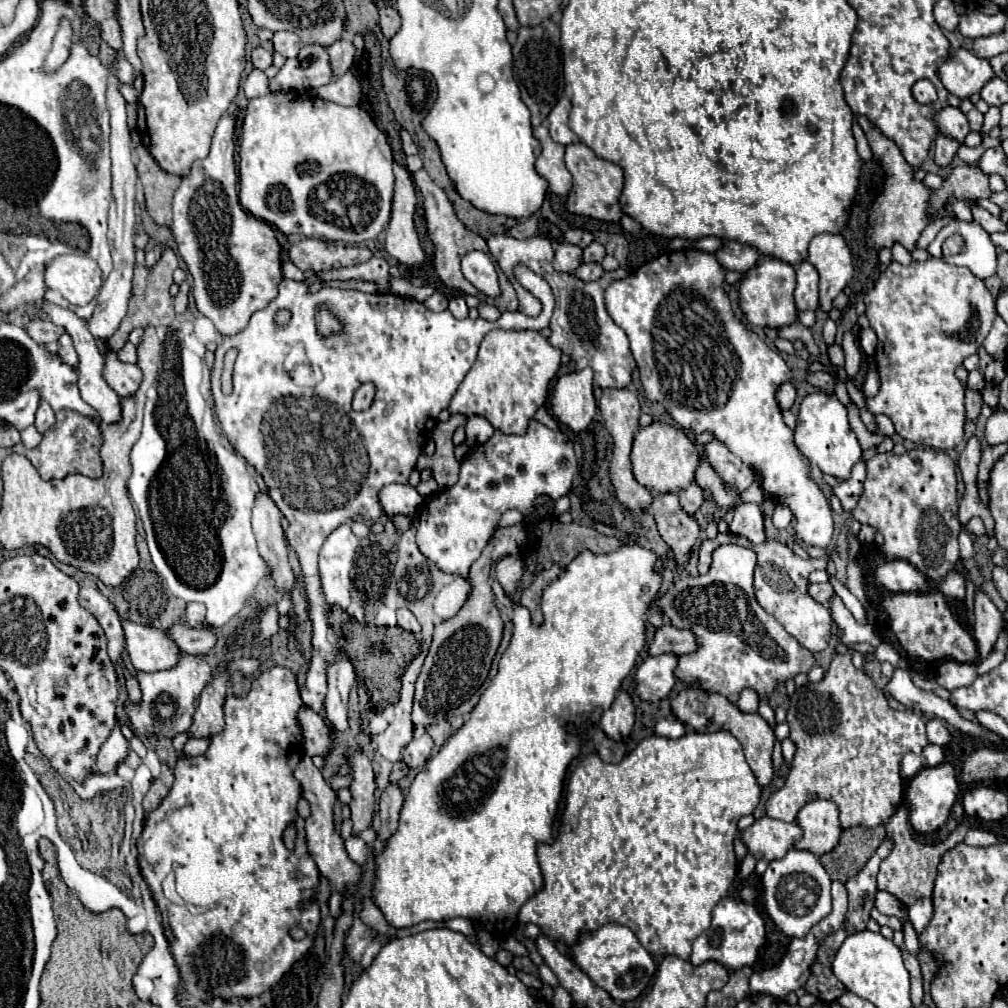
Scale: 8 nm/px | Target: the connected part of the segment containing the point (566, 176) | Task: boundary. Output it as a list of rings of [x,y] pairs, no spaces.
[[[546,121],[534,131],[538,141],[542,143],[542,153],[536,159],[536,171],[548,179],[550,189],[558,195],[566,195],[572,187],[572,175],[564,165],[564,145],[554,143],[548,135]]]

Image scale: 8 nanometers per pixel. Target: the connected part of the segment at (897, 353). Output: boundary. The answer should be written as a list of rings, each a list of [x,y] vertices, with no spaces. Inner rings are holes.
[[[928,257],[922,263],[912,261],[908,267],[892,261],[876,281],[874,289],[866,293],[864,303],[870,327],[878,335],[874,359],[880,373],[880,393],[868,399],[868,409],[872,413],[888,415],[904,439],[932,449],[954,449],[964,439],[966,423],[964,385],[954,377],[954,371],[962,365],[964,357],[978,353],[978,347],[986,339],[996,317],[994,297],[984,281],[974,277],[966,267],[948,265],[942,259]]]

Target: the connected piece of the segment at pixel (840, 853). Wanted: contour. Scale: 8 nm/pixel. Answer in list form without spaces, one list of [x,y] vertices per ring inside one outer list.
[[[882,825],[844,829],[838,847],[822,855],[820,863],[824,865],[832,881],[846,883],[868,863],[884,837],[886,829]]]

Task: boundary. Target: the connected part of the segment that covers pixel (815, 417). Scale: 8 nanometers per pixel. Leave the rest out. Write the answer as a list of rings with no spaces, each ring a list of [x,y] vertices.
[[[816,391],[802,399],[798,423],[796,423],[796,431],[794,431],[794,443],[800,449],[800,453],[810,459],[812,465],[822,469],[822,473],[828,473],[842,481],[850,479],[850,471],[852,471],[854,463],[858,463],[862,457],[862,449],[856,439],[856,433],[852,431],[852,427],[848,423],[848,411],[838,401],[836,393]]]

